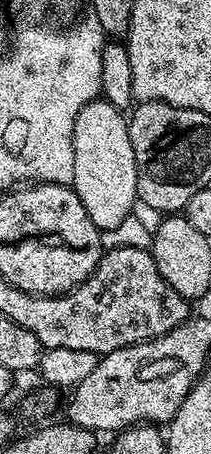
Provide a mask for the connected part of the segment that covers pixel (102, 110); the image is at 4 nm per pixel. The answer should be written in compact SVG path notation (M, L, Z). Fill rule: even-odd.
M104 99L93 100L88 102L88 106L84 106L84 110L80 110L80 114L76 114L76 126L72 134L72 146L74 147L74 182L73 189L75 194L80 198L80 202L84 202L84 210L88 210L88 218L92 218L92 222L99 230L112 230L112 226L117 226L119 222L124 222L126 216L131 215L133 204L138 199L138 179L136 178L136 154L132 150L132 142L130 141L130 125L127 117L116 107L112 106Z

